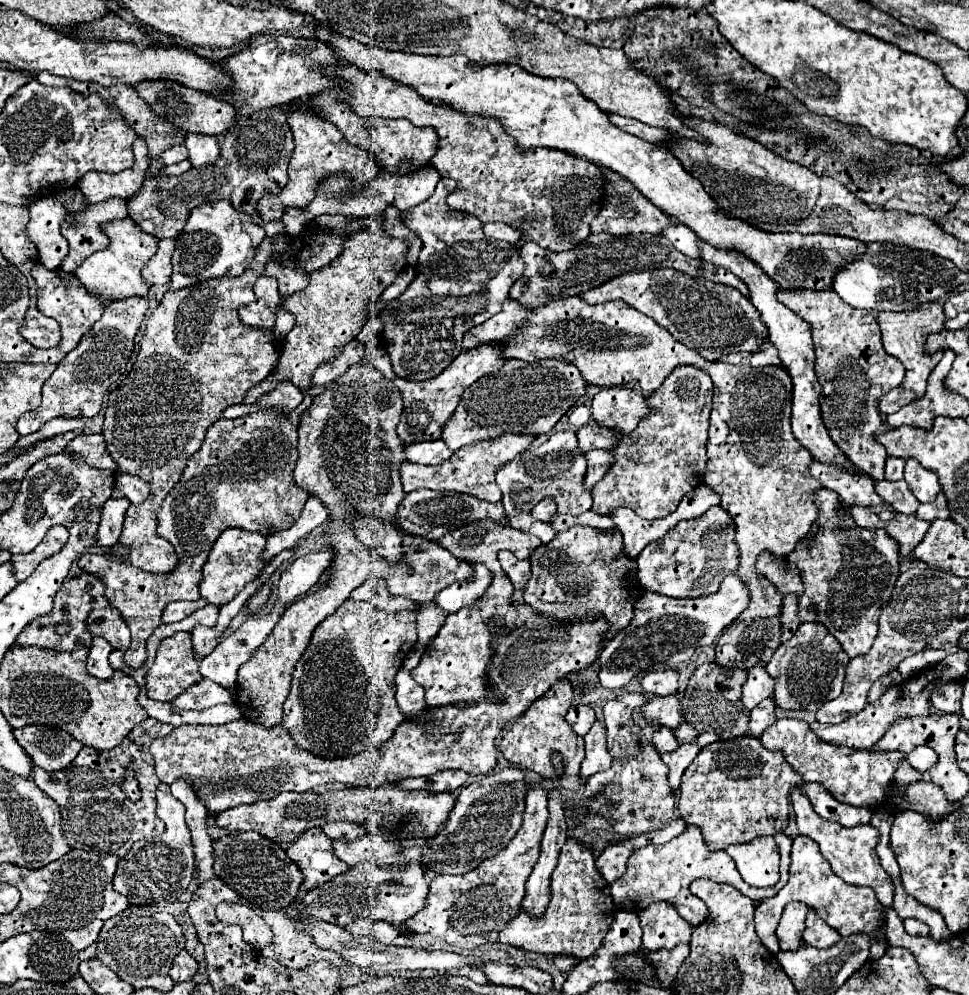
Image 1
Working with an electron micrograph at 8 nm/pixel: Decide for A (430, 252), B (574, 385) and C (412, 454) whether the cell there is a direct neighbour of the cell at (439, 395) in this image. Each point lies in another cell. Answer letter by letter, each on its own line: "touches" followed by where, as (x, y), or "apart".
A: touches (409, 380)
B: touches (464, 391)
C: touches (422, 439)

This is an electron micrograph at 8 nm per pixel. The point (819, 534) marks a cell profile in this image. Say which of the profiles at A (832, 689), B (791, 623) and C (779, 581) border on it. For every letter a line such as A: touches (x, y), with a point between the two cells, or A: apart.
A: touches (833, 635)
B: touches (798, 604)
C: touches (800, 573)

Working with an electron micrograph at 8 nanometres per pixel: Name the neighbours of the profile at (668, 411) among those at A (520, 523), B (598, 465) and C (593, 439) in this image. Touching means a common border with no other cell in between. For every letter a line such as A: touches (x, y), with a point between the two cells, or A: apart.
A: touches (592, 498)
B: touches (607, 470)
C: touches (618, 438)

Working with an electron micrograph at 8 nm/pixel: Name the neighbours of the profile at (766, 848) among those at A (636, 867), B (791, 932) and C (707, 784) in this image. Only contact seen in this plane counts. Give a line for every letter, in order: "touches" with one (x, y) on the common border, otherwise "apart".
A: touches (745, 880)
B: apart
C: touches (748, 842)

